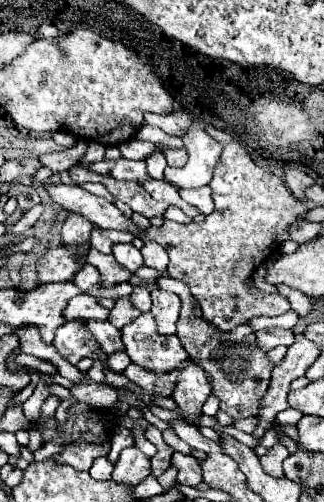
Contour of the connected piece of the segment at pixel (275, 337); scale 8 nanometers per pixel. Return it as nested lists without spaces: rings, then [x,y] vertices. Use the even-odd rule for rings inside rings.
[[[272,327],[272,329],[258,331],[256,337],[258,337],[258,345],[262,345],[262,349],[266,349],[266,351],[270,351],[272,347],[278,347],[278,345],[290,347],[294,343],[294,331],[292,329],[282,329],[282,327]]]

